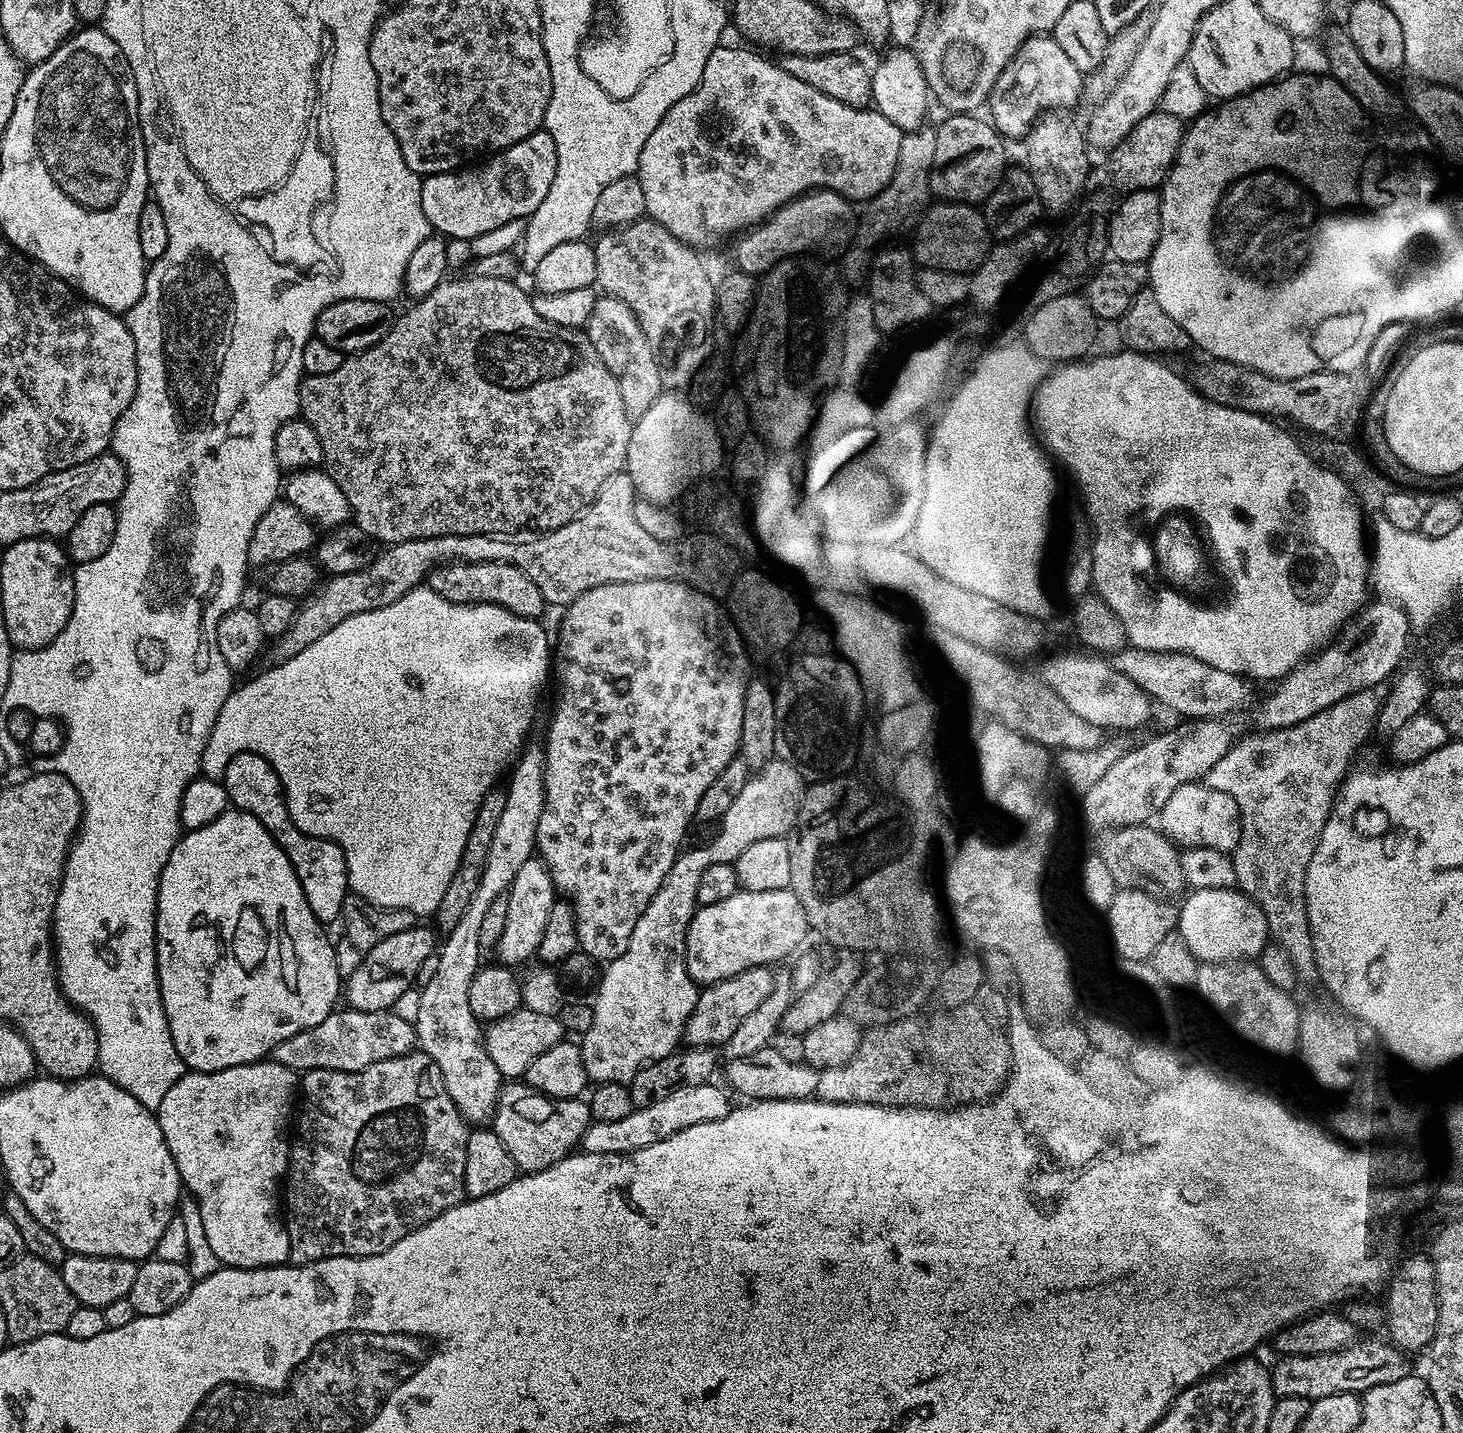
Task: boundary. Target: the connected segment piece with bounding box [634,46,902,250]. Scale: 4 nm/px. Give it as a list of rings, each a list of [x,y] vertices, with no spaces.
[[[717,46],[710,54],[710,58],[706,58],[706,70],[702,70],[702,78],[698,86],[694,86],[690,94],[678,98],[678,102],[674,102],[674,106],[666,110],[662,122],[654,126],[654,134],[650,134],[650,138],[646,138],[642,146],[634,175],[642,186],[644,211],[651,219],[666,226],[666,230],[670,230],[670,234],[674,234],[674,238],[678,238],[683,244],[691,244],[693,248],[703,250],[707,244],[718,243],[727,232],[736,234],[767,220],[781,204],[811,189],[815,185],[812,183],[816,180],[816,172],[824,175],[819,184],[821,189],[838,192],[852,202],[864,200],[867,196],[876,196],[879,192],[881,195],[887,189],[898,162],[898,146],[902,135],[902,130],[894,126],[890,118],[877,112],[875,107],[847,104],[830,94],[824,94],[822,90],[810,86],[810,82],[787,72],[779,63],[775,64],[774,61],[767,60],[766,57],[759,56],[756,52],[751,52],[751,50],[756,51],[751,47],[748,47],[749,49],[724,47]]]

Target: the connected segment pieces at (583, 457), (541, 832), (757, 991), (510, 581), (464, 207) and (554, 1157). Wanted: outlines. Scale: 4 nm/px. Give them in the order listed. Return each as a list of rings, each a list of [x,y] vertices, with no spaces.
[[[467,274],[461,280],[445,278],[441,280],[439,286],[434,290],[423,293],[417,299],[420,301],[413,308],[406,309],[401,316],[399,313],[393,319],[392,326],[388,329],[388,332],[374,346],[370,346],[364,352],[349,355],[342,362],[342,366],[338,366],[338,370],[333,370],[330,374],[305,375],[301,379],[299,415],[311,426],[314,434],[318,434],[318,442],[322,442],[322,454],[324,455],[323,471],[327,472],[330,478],[334,478],[334,482],[338,482],[338,490],[342,490],[342,494],[346,494],[348,510],[354,524],[356,520],[357,526],[370,539],[381,540],[381,545],[387,546],[397,544],[398,542],[421,540],[422,538],[438,538],[446,534],[482,534],[483,536],[508,534],[504,532],[520,532],[523,528],[537,528],[535,531],[540,534],[550,532],[554,528],[566,526],[566,522],[573,520],[598,494],[598,486],[602,486],[602,482],[606,482],[606,478],[610,478],[610,474],[617,472],[621,465],[623,465],[630,429],[630,418],[622,406],[622,396],[618,394],[618,382],[606,370],[602,358],[598,358],[598,350],[594,350],[587,331],[578,328],[567,328],[566,326],[554,326],[554,322],[546,322],[546,318],[541,318],[534,310],[529,293],[524,293],[516,283],[515,279],[503,280],[502,278],[482,277],[473,274]]]
[[[631,580],[594,586],[572,597],[572,601],[563,609],[560,633],[556,636],[556,665],[552,668],[556,675],[556,705],[552,708],[548,733],[542,743],[544,801],[542,812],[538,814],[534,848],[553,887],[571,905],[579,951],[588,956],[592,948],[596,948],[596,962],[613,960],[622,954],[622,950],[626,950],[634,922],[638,922],[642,910],[646,910],[650,898],[654,898],[658,886],[662,886],[668,865],[676,861],[676,847],[683,842],[688,832],[688,823],[693,823],[698,798],[706,794],[708,787],[733,763],[736,755],[738,734],[742,728],[742,702],[750,679],[749,653],[733,617],[727,616],[723,606],[707,595],[711,596],[707,591],[682,584],[678,580]]]
[[[767,967],[751,968],[734,978],[728,978],[717,984],[709,984],[696,997],[696,1009],[684,1024],[683,1039],[693,1049],[716,1050],[719,1049],[743,1020],[754,1014],[759,1003],[772,992],[773,973]]]
[[[458,562],[442,564],[433,572],[428,573],[427,587],[434,590],[446,602],[455,604],[493,604],[502,606],[510,614],[521,616],[527,620],[543,617],[546,601],[534,582],[522,574],[512,564],[502,562]]]
[[[543,130],[535,132],[522,142],[501,152],[493,152],[471,166],[423,177],[420,181],[422,210],[437,233],[451,239],[471,241],[506,222],[529,217],[546,197],[550,182],[554,182],[557,162],[554,138]]]
[[[508,1082],[501,1087],[496,1113],[492,1115],[490,1128],[498,1134],[498,1138],[502,1138],[502,1146],[506,1146],[510,1158],[514,1158],[517,1169],[521,1173],[531,1174],[546,1170],[562,1162],[567,1156],[573,1155],[580,1148],[580,1139],[584,1137],[591,1123],[593,1123],[592,1111],[588,1109],[583,1099],[551,1100],[549,1096],[533,1091],[523,1082]]]

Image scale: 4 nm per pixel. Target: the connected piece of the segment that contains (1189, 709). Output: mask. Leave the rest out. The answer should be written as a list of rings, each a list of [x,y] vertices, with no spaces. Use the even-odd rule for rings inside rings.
[[[1125,646],[1122,651],[1111,653],[1110,663],[1114,670],[1126,674],[1126,678],[1130,678],[1130,682],[1139,686],[1157,705],[1165,704],[1180,718],[1218,720],[1221,716],[1247,709],[1253,703],[1254,684],[1251,679],[1206,666],[1206,662],[1181,652],[1143,652],[1140,648]]]

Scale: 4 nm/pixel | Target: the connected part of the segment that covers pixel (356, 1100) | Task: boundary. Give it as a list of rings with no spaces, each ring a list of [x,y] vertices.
[[[413,1050],[404,1056],[391,1056],[374,1066],[366,1066],[357,1072],[339,1072],[338,1070],[310,1070],[302,1076],[302,1099],[298,1104],[296,1132],[290,1144],[286,1187],[282,1192],[282,1220],[290,1238],[289,1261],[293,1265],[313,1264],[326,1258],[339,1256],[377,1256],[390,1246],[402,1242],[406,1234],[434,1222],[446,1210],[458,1206],[465,1199],[464,1175],[466,1174],[466,1142],[470,1125],[450,1098],[442,1082],[438,1066],[425,1052]]]

